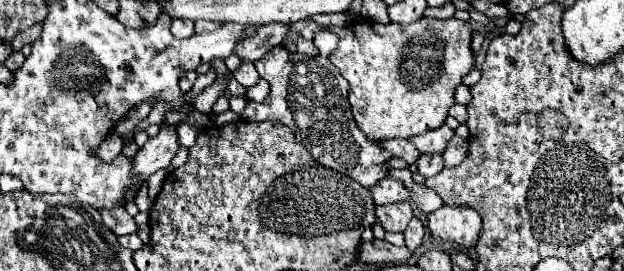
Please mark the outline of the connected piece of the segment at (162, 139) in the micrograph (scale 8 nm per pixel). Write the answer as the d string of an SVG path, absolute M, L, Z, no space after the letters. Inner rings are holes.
M161 125L161 131L157 137L149 139L133 157L133 167L131 167L131 189L127 191L127 195L123 197L121 205L135 201L135 195L139 193L139 187L143 181L147 181L149 175L153 175L159 169L165 169L171 159L175 157L177 149L181 145L177 143L177 135L175 135L175 127L169 125Z

